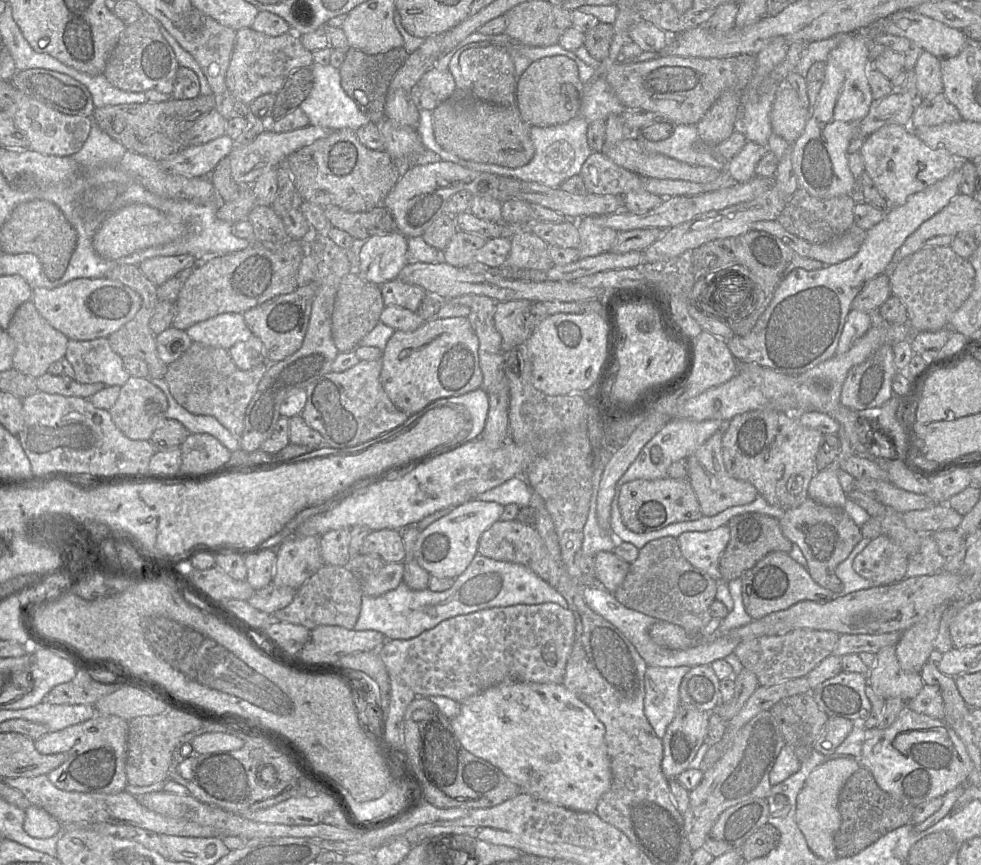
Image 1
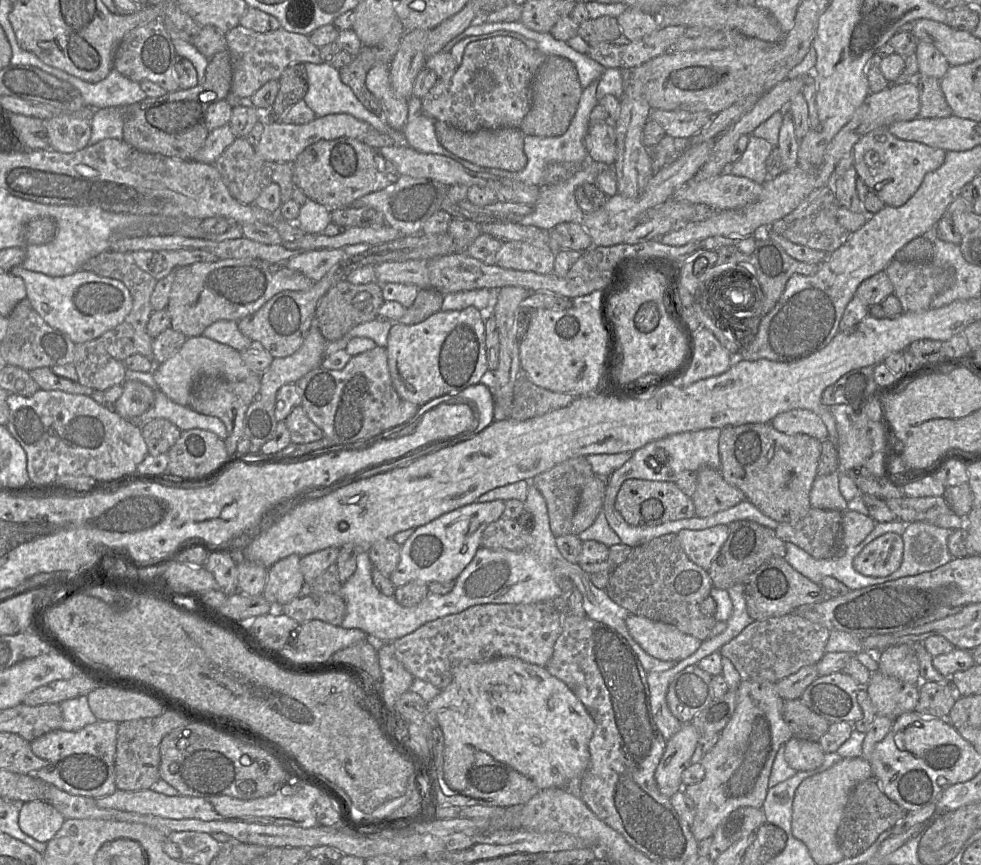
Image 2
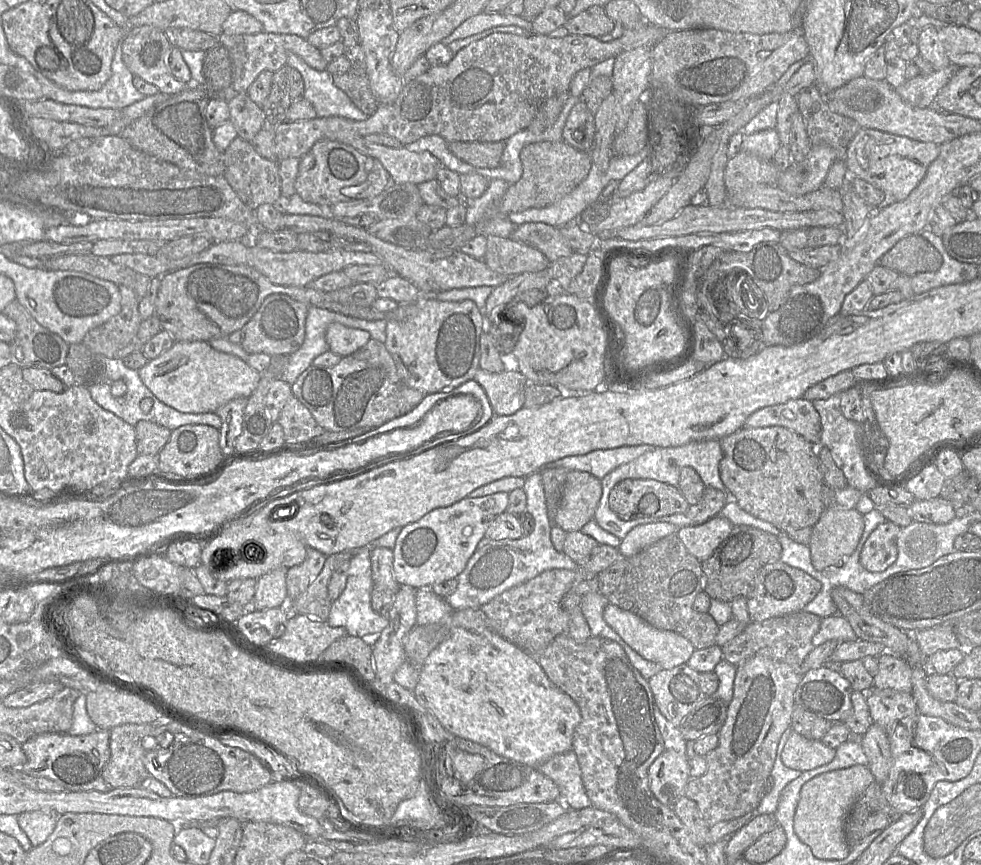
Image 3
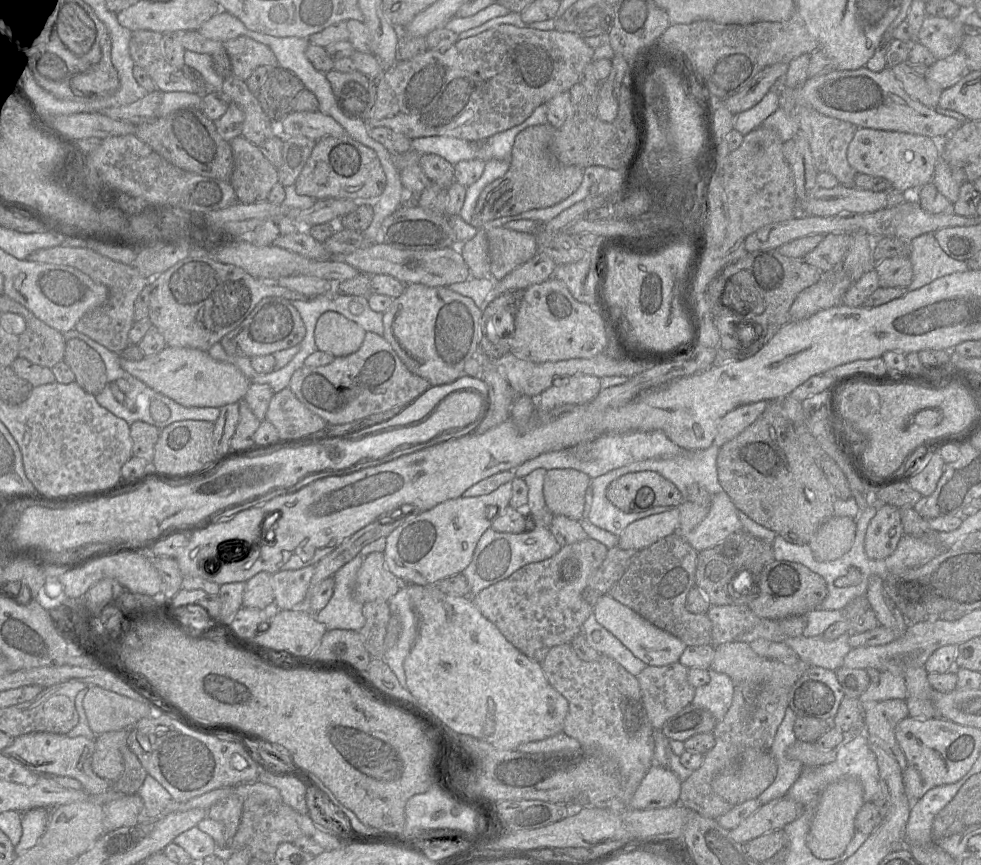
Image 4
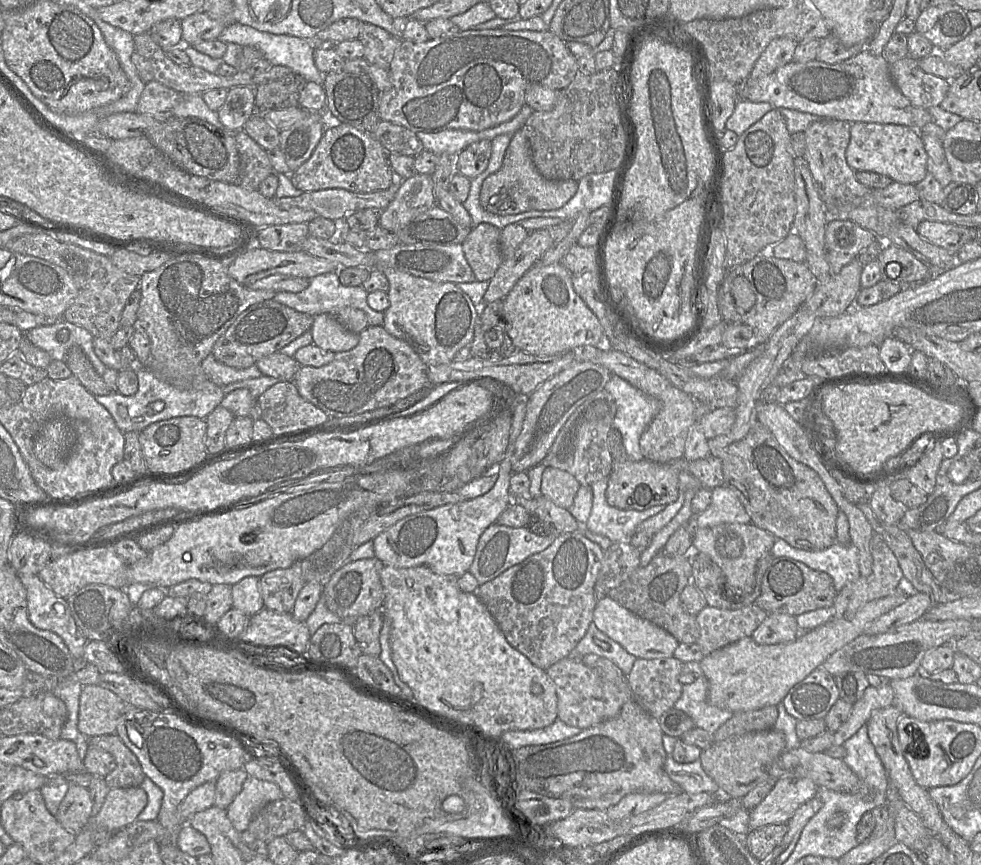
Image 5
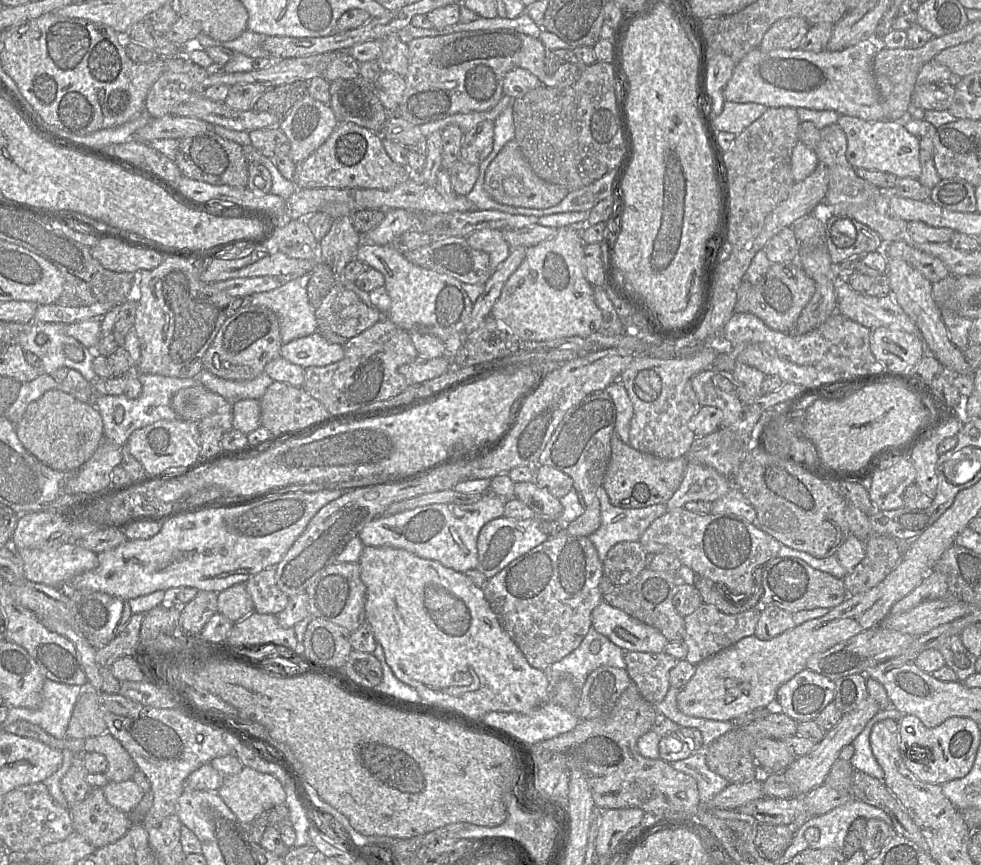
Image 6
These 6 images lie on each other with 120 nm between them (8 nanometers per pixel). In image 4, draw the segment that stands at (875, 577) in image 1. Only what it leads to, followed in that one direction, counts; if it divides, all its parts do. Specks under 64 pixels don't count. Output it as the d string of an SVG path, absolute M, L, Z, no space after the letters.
M878 504L876 515L870 521L865 534L866 555L872 560L884 560L888 558L896 550L903 534L899 509L888 504Z

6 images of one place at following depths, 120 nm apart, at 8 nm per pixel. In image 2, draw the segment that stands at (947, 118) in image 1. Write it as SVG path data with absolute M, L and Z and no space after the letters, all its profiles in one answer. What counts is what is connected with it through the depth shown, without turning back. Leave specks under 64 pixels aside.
M917 75L914 80L919 88L920 110L918 117L943 118L952 115L952 109L941 89L940 80L922 75Z

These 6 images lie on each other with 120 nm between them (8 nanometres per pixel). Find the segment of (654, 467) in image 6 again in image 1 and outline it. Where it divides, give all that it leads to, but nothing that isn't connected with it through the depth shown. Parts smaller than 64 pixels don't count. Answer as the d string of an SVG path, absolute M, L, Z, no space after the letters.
M665 477L656 480L629 481L620 488L618 504L624 525L634 533L657 531L673 523L694 521L703 517L688 479Z

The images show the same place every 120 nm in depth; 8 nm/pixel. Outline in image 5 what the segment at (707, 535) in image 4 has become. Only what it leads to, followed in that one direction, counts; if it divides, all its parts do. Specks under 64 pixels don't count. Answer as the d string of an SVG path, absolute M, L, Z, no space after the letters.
M726 485L714 487L708 508L693 518L693 527L713 527L722 523L750 523L751 518L736 493Z

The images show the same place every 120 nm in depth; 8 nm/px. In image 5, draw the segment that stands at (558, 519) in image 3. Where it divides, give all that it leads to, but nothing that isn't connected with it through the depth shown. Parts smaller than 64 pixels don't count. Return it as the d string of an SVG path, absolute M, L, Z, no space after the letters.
M547 466L541 478L541 493L555 505L570 509L580 488L580 483L570 473Z

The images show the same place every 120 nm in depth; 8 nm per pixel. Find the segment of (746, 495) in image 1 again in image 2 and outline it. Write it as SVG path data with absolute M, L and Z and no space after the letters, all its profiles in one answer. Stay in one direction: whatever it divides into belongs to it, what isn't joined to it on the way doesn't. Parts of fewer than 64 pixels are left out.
M703 467L697 471L697 486L692 496L695 516L709 517L745 499L744 493L728 484L719 470Z

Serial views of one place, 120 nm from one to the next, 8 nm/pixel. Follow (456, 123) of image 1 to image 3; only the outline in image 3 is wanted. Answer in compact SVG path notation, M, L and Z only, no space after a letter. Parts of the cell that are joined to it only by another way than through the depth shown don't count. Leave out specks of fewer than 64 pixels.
M505 141L448 143L449 150L460 160L481 168L497 168L500 165Z

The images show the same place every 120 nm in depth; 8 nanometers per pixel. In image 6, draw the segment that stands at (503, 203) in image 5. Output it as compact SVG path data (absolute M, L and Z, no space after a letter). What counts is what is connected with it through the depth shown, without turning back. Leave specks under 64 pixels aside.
M515 139L504 145L490 163L484 177L484 190L496 202L513 207L545 209L560 203L568 189L551 184L538 177L523 156Z

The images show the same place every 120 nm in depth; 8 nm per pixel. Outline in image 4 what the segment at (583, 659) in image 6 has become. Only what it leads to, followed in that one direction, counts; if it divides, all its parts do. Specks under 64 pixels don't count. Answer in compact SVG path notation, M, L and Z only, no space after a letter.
M594 612L584 622L582 633L589 646L601 655L606 655L617 661L632 675L637 676L647 666L617 637L596 621Z

